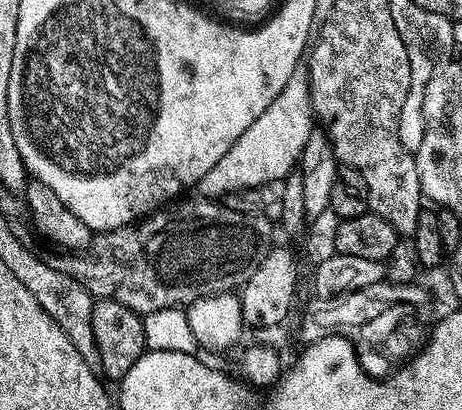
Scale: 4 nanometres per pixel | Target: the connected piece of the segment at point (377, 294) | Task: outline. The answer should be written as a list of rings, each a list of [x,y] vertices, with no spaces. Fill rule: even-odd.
[[[384,281],[365,285],[365,289],[350,291],[332,299],[312,298],[303,311],[299,335],[304,344],[316,343],[330,335],[344,335],[356,348],[376,351],[387,359],[406,361],[422,349],[431,333],[431,295],[415,283]]]

